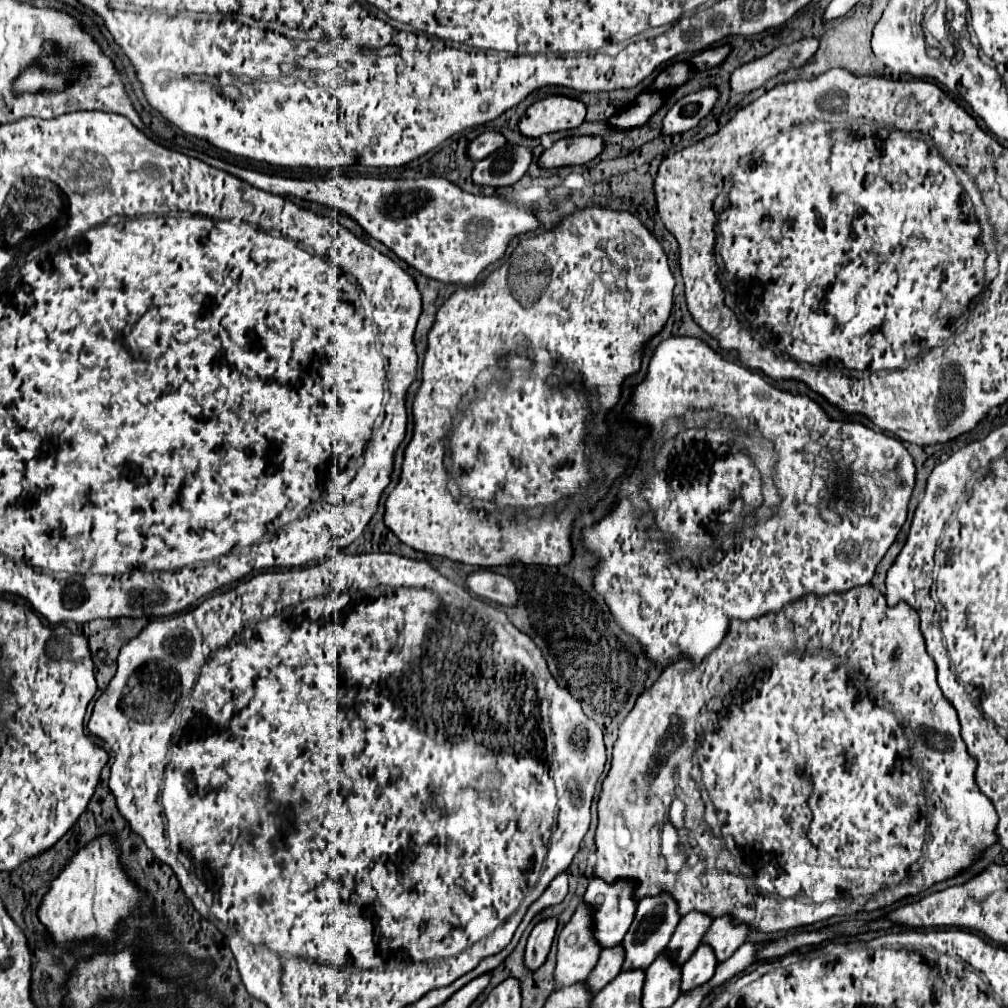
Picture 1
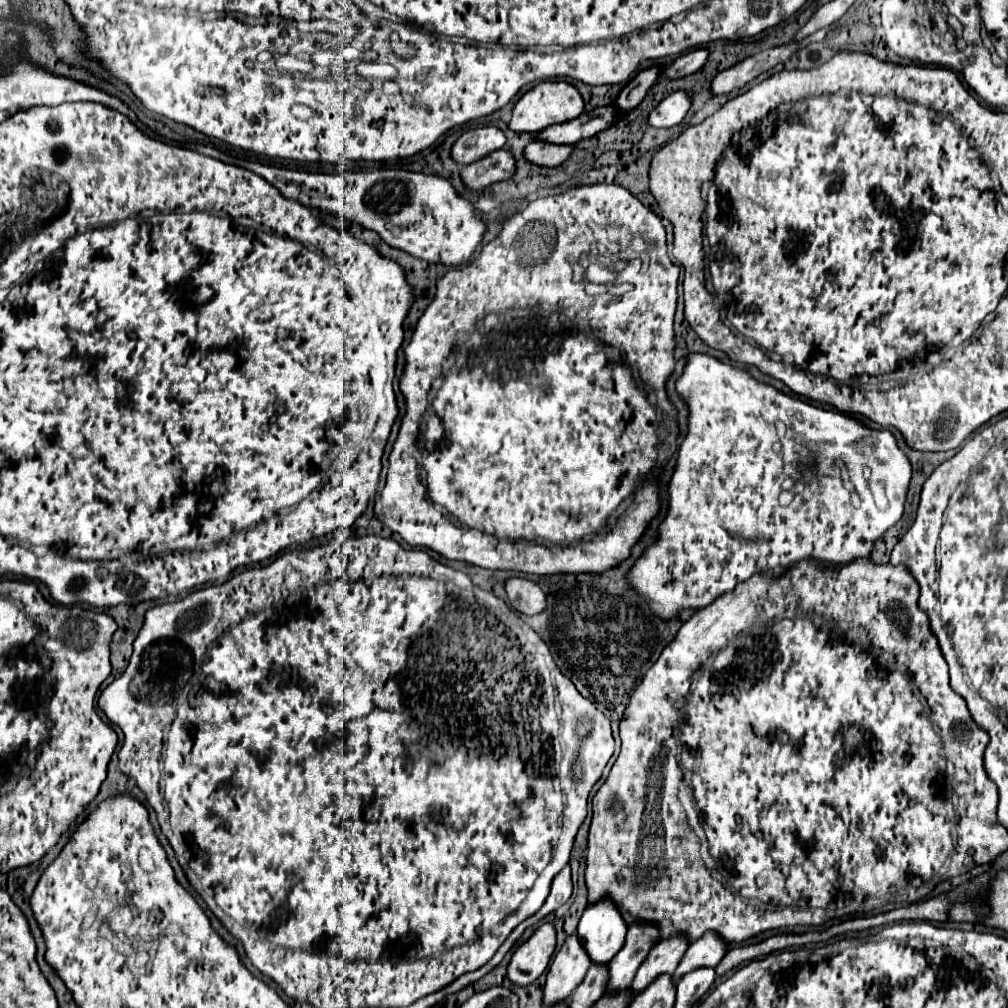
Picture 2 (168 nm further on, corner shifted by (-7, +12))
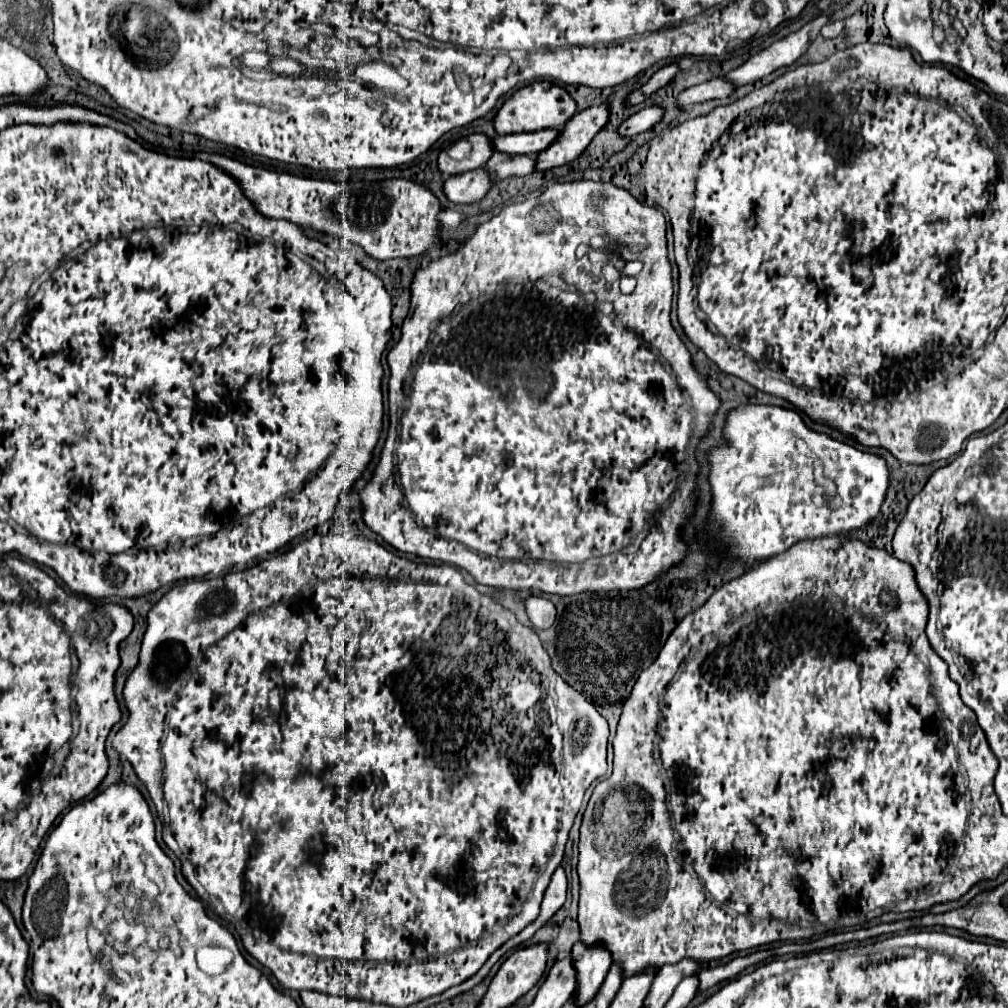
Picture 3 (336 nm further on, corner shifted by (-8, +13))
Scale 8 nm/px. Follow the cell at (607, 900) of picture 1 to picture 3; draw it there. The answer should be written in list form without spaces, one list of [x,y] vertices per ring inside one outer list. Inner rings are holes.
[[[578,940],[572,948],[572,960],[578,970],[578,1006],[584,1006],[600,988],[604,982],[610,964],[612,964],[612,954],[606,950],[606,946],[598,944],[584,944]]]

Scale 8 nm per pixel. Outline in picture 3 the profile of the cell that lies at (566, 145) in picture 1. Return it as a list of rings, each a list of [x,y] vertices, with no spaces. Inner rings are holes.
[[[494,152],[492,158],[486,162],[494,174],[498,174],[498,180],[504,180],[508,176],[528,176],[536,170],[536,158],[528,154],[502,154]]]

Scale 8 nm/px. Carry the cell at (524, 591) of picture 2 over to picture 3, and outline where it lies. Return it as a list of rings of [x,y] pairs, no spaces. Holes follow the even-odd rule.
[[[528,596],[524,600],[524,608],[526,608],[526,614],[534,626],[550,628],[554,624],[556,608],[550,600],[546,600],[542,596]]]

